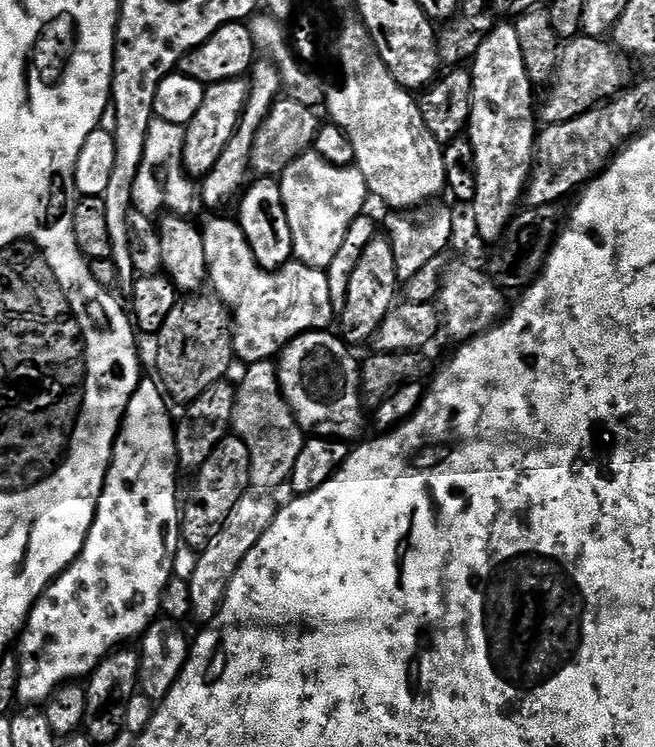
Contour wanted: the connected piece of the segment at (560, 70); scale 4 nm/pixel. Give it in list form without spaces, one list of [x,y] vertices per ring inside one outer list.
[[[583,34],[573,36],[561,47],[560,61],[556,63],[556,75],[552,77],[547,89],[548,97],[542,102],[539,101],[539,123],[547,126],[570,122],[570,118],[578,118],[586,114],[586,110],[620,95],[630,84],[627,62],[629,63],[607,39]]]

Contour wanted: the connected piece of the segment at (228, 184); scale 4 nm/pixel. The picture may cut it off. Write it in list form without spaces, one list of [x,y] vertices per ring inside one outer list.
[[[267,58],[257,59],[256,63],[252,65],[248,80],[248,101],[244,107],[244,113],[240,115],[240,124],[234,130],[230,142],[226,142],[226,150],[222,150],[218,162],[214,162],[214,170],[210,170],[199,185],[198,196],[203,207],[205,204],[208,208],[224,208],[232,199],[233,203],[241,195],[242,189],[250,178],[254,138],[258,134],[262,122],[266,122],[268,112],[273,104],[281,99],[281,96],[279,70],[276,69],[271,60]]]

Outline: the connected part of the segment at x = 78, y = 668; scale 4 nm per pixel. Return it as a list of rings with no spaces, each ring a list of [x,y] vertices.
[[[141,379],[136,387],[135,394],[130,398],[130,406],[126,410],[123,420],[120,421],[118,431],[115,433],[116,444],[112,447],[112,461],[106,474],[104,489],[100,495],[100,501],[96,507],[96,517],[88,531],[86,542],[78,554],[78,558],[70,567],[62,573],[54,583],[42,595],[40,600],[32,607],[32,613],[24,623],[24,630],[18,637],[18,688],[16,699],[24,706],[40,706],[47,702],[63,684],[83,681],[92,675],[92,671],[97,668],[103,660],[117,651],[121,646],[127,645],[128,640],[139,641],[154,621],[161,615],[160,603],[164,600],[164,591],[168,588],[168,583],[172,580],[172,571],[176,568],[176,555],[182,549],[182,500],[176,497],[176,472],[178,473],[178,461],[176,459],[176,424],[174,416],[168,413],[170,407],[161,385],[155,379]]]

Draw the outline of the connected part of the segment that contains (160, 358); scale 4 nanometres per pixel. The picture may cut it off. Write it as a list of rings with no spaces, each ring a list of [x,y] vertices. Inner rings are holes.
[[[192,294],[170,310],[166,326],[155,337],[156,372],[169,401],[187,406],[214,382],[225,379],[234,365],[233,314],[215,294]]]

